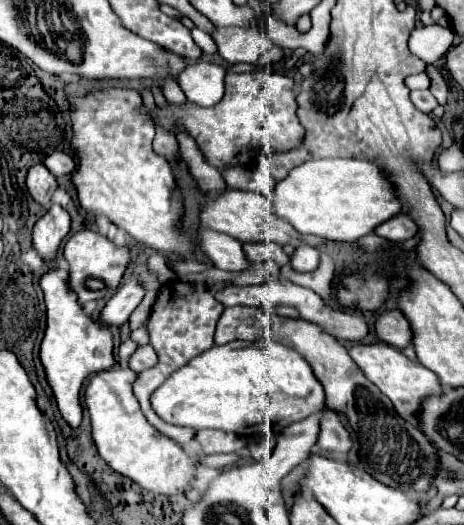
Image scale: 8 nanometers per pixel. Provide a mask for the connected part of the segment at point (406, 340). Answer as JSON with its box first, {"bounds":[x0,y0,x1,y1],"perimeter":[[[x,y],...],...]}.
{"bounds":[375,309,411,347],"perimeter":[[[399,309],[383,311],[375,319],[377,337],[393,347],[407,347],[411,343],[411,327]]]}

